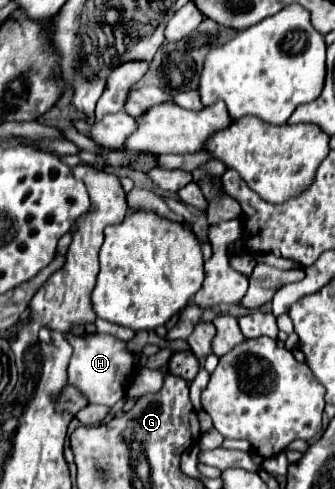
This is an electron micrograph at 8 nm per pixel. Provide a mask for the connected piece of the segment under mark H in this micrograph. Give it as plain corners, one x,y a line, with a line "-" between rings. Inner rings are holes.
70,334
70,344
74,348
68,366
70,386
76,386
92,404
114,406
118,400
122,400
130,376
134,374
134,356
126,350
126,344
110,334
88,334
84,338

